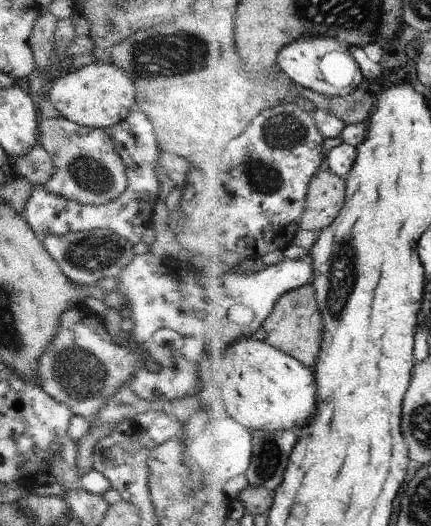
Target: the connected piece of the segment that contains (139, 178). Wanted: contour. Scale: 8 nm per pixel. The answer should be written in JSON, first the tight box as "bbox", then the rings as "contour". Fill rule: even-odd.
{"bbox":[22,111,159,244],"contour":[[[132,111],[132,114],[118,122],[109,130],[115,144],[117,154],[125,162],[125,173],[128,177],[126,188],[122,194],[106,204],[80,204],[68,198],[62,198],[42,184],[33,185],[30,198],[22,212],[30,228],[39,236],[64,235],[68,232],[91,231],[92,229],[108,229],[124,238],[132,244],[138,244],[146,228],[151,228],[154,206],[158,202],[158,176],[156,168],[159,167],[158,148],[152,123],[144,112]]]}

